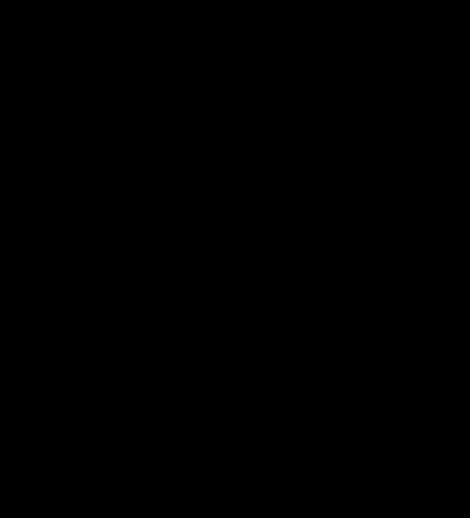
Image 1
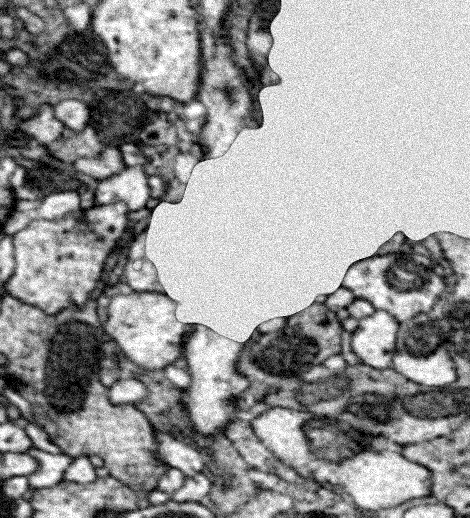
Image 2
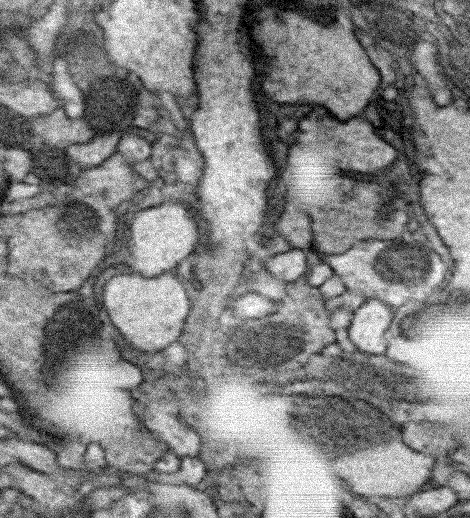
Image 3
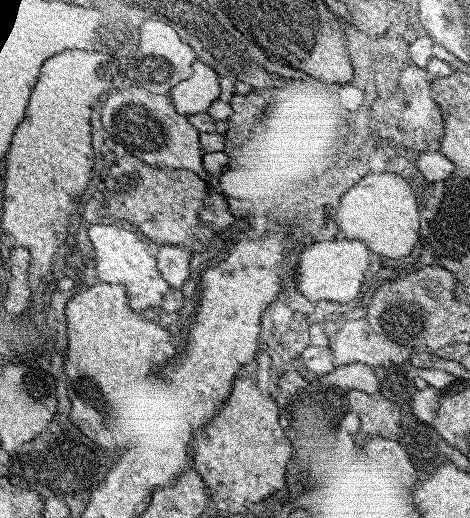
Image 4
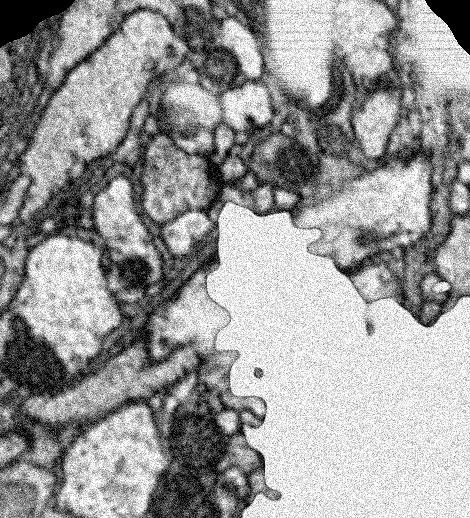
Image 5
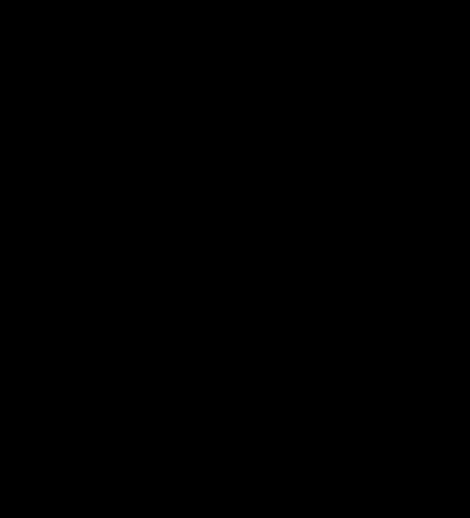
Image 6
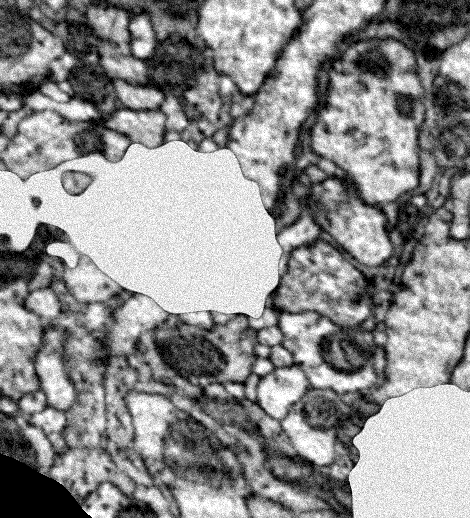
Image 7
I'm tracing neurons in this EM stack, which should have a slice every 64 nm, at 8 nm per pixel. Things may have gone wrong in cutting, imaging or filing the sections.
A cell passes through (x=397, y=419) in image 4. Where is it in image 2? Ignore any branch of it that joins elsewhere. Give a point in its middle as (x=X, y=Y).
(x=72, y=146)

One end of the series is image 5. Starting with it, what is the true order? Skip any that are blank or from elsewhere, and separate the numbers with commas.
5, 2, 7, 3, 4

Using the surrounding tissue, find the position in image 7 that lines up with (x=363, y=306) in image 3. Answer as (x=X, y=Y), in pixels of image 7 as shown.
(x=284, y=370)

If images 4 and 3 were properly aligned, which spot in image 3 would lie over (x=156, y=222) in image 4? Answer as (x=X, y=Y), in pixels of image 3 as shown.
(x=341, y=192)

